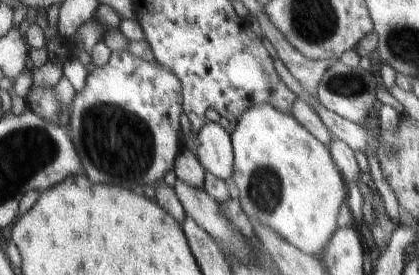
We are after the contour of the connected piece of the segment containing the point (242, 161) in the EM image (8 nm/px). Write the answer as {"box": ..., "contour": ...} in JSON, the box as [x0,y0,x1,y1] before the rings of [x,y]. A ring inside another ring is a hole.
{"box":[230,104,347,257],"contour":[[[269,104],[251,107],[240,115],[235,130],[230,133],[234,153],[233,181],[239,189],[239,203],[250,221],[256,219],[263,226],[273,229],[294,248],[303,253],[320,257],[331,236],[339,229],[337,218],[347,190],[344,177],[337,164],[316,137],[297,123],[297,120]]]}

